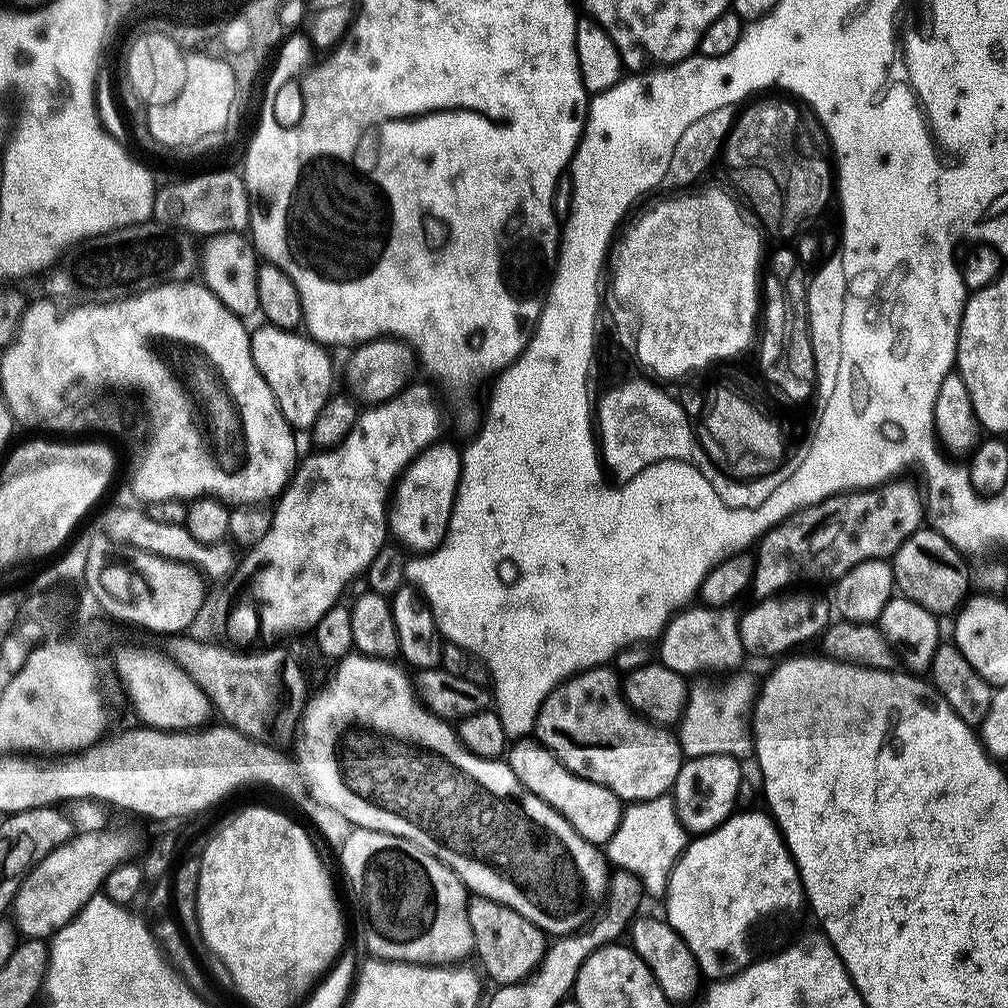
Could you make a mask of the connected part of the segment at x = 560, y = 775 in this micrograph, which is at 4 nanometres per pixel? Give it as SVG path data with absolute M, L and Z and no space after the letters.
M520 738L516 744L507 749L506 762L514 770L518 782L526 786L542 802L546 802L570 826L574 826L576 833L582 838L586 838L597 846L607 845L612 836L618 830L620 817L622 815L622 801L606 786L595 784L589 780L584 780L580 776L575 776L559 758L549 748L532 738Z

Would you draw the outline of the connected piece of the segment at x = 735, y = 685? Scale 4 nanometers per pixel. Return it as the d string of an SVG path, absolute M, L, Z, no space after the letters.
M744 672L735 673L725 686L712 690L693 689L689 693L688 705L684 709L684 715L678 724L678 739L685 757L700 755L710 755L712 753L722 753L732 755L737 758L744 758L744 755L751 755L754 750L754 736L751 731L751 717L755 707L755 699L758 695L758 680Z

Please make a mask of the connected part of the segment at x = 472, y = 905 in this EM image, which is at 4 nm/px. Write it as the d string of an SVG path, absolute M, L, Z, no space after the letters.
M473 895L468 902L468 917L472 931L472 947L475 959L480 959L484 967L483 975L496 980L497 985L519 984L527 980L540 967L546 947L545 933L540 927L518 914L505 904L488 900L484 896Z

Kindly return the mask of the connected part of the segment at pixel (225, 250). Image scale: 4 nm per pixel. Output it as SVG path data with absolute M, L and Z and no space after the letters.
M219 232L216 236L207 237L203 241L198 252L198 272L202 277L204 287L214 293L221 302L236 316L249 318L256 316L260 311L258 302L258 282L256 281L256 269L258 267L258 253L249 237L239 232Z

